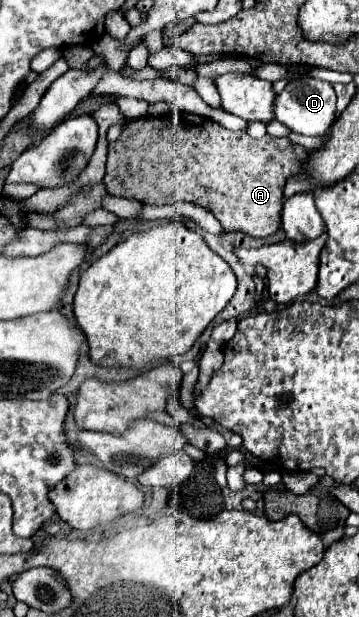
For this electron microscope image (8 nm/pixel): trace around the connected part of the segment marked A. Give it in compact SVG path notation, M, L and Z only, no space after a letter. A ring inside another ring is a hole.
M178 109L168 111L166 115L160 117L140 117L140 119L132 119L124 125L120 137L108 145L108 167L106 167L106 177L104 183L108 185L108 193L116 195L116 197L128 197L128 199L136 199L140 203L148 203L148 205L170 205L170 201L188 201L194 205L200 205L204 209L208 209L226 231L242 231L248 233L250 237L268 237L274 235L280 227L280 211L282 211L282 191L286 185L286 179L290 175L296 175L302 169L302 161L306 159L306 149L292 143L288 137L274 137L274 135L264 135L262 139L252 139L246 135L246 131L230 131L226 127L222 127L220 123L212 121L212 119L204 119L200 115L192 115L192 113L184 113Z

